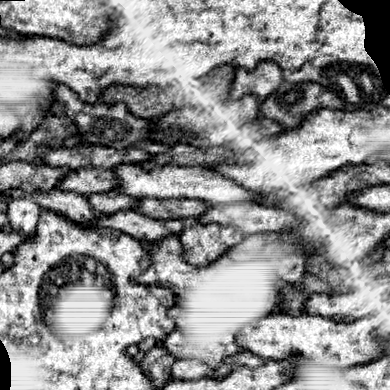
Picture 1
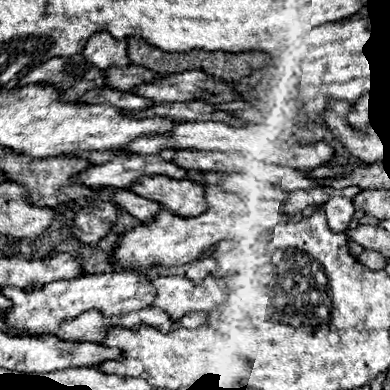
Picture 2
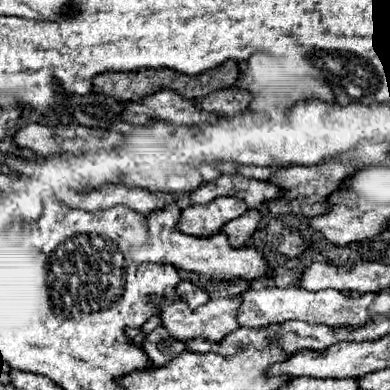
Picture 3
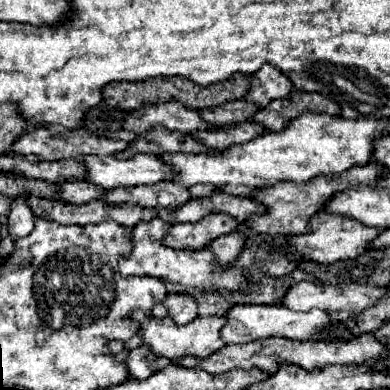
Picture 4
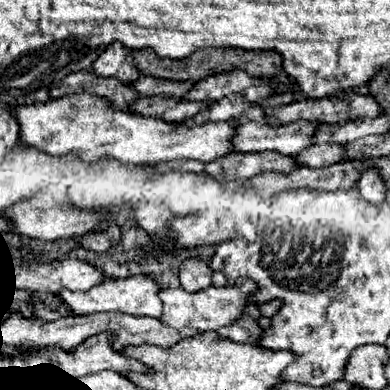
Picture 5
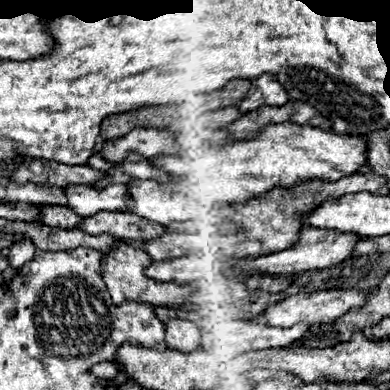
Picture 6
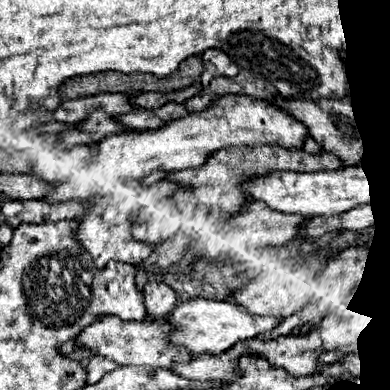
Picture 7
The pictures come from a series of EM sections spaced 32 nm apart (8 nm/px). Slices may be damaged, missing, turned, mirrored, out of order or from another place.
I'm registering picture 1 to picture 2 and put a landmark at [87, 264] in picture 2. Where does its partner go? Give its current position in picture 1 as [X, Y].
[295, 303]

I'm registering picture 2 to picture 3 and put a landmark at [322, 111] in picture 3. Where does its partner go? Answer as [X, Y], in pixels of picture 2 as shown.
[31, 93]

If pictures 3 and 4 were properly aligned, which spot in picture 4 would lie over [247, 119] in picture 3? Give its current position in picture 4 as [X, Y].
[253, 128]

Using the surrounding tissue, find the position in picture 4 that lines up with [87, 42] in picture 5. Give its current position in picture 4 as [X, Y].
[296, 62]

